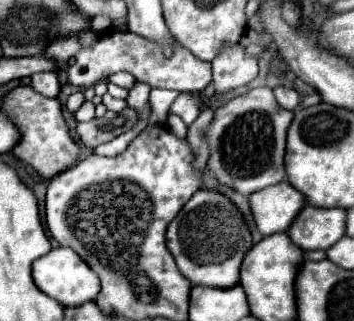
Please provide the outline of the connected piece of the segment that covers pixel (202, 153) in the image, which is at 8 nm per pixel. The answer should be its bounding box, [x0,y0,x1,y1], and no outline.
[187,109,213,171]

